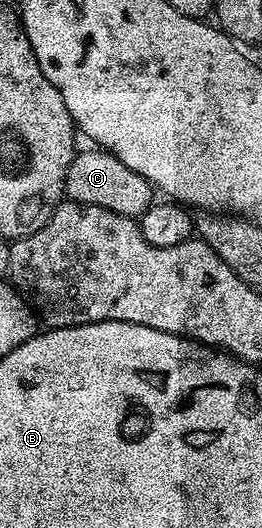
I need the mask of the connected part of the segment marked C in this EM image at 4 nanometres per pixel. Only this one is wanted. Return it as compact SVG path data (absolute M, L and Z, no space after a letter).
M86 147L83 151L75 152L72 163L66 172L65 200L75 201L81 205L104 207L108 211L116 211L116 215L141 219L144 211L155 204L156 190L144 175L136 175L132 167L120 163L116 155L107 153L97 147Z

